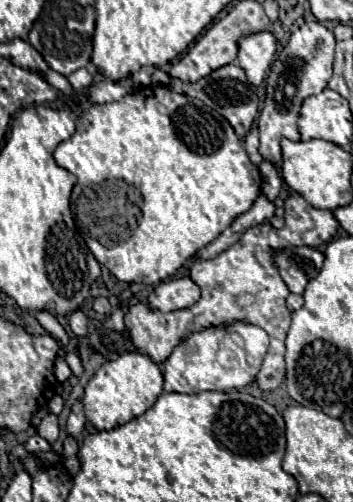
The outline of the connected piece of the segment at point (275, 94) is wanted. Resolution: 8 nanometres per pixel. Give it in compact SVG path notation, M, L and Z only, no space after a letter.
M310 21L292 33L288 45L280 51L278 59L272 63L266 77L266 101L258 119L260 153L266 161L278 163L282 159L282 151L280 151L282 137L300 141L300 131L298 131L300 107L306 97L320 93L328 87L328 81L332 77L334 45L336 39L332 29L328 29L318 21Z

